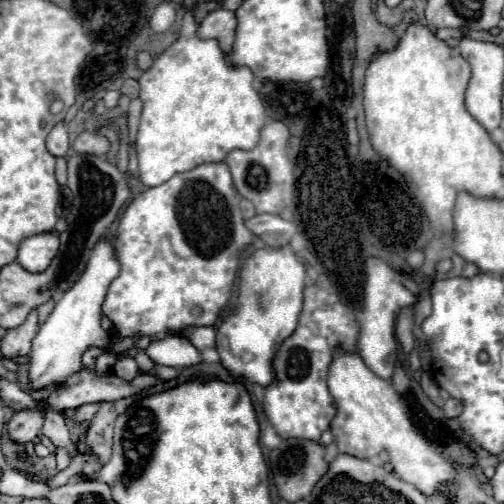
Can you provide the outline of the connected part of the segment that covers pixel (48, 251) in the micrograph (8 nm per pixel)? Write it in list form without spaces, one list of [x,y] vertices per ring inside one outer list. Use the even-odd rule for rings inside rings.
[[[42,233],[28,237],[20,243],[18,263],[30,273],[46,271],[58,253],[58,247],[60,247],[60,239],[56,233]]]

